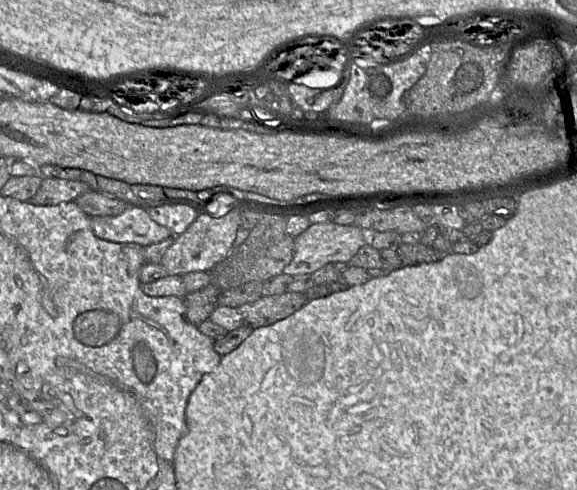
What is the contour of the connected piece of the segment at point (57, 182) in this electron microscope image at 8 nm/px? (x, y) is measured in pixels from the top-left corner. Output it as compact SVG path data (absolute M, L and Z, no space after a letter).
M47 178L42 180L35 195L27 202L38 206L57 205L74 201L78 196L90 190L90 187L81 181Z

